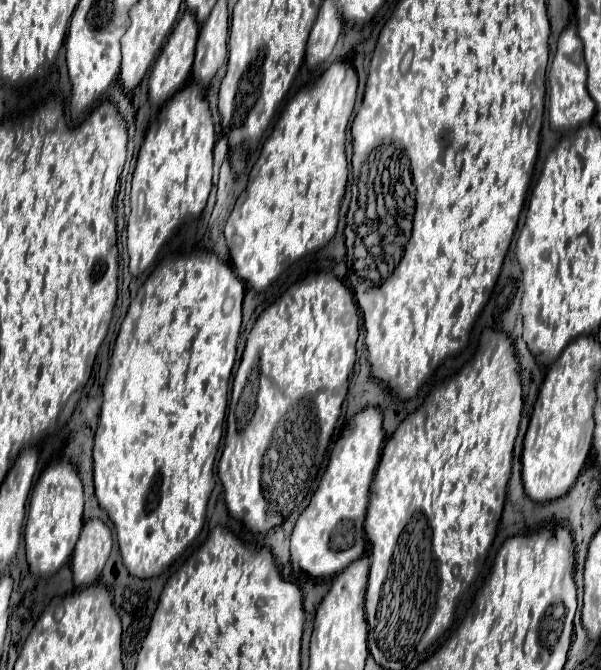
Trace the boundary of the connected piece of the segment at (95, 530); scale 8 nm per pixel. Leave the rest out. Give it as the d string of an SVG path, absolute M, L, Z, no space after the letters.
M100 519L84 523L80 539L72 555L72 579L78 587L92 585L108 561L112 551L112 531Z

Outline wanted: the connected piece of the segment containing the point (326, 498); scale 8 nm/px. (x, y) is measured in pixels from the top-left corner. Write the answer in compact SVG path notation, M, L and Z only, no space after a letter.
M366 407L358 415L352 417L352 421L346 425L344 433L340 439L334 443L334 449L330 453L330 463L326 467L326 473L322 475L322 481L310 501L310 505L304 509L304 513L298 517L294 533L292 533L292 543L290 543L290 553L292 553L292 567L298 573L308 573L310 577L322 577L330 579L336 577L348 563L360 559L366 551L366 537L364 537L364 517L368 509L368 493L370 493L370 483L374 479L374 471L380 461L380 451L384 443L384 429L382 429L382 413L376 407Z

